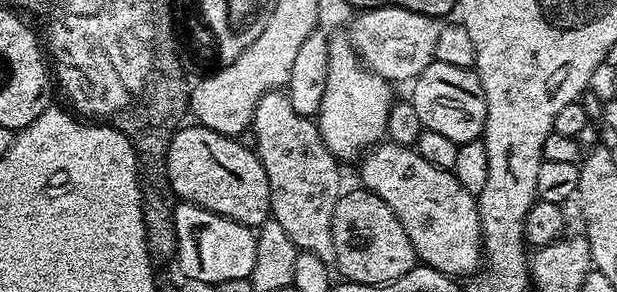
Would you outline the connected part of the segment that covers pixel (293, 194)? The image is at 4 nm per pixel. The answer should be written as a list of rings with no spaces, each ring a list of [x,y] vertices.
[[[272,89],[258,103],[252,116],[251,136],[256,136],[254,152],[268,176],[271,220],[286,230],[297,250],[335,262],[332,216],[340,189],[341,162],[326,147],[317,122],[294,111],[284,89]]]

